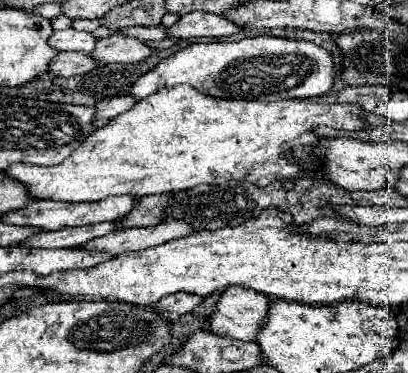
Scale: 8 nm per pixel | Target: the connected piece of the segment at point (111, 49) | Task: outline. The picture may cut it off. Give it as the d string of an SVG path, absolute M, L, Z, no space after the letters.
M107 36L95 42L95 48L89 52L89 56L93 60L97 60L99 64L127 64L127 62L141 62L143 58L147 58L153 50L149 50L145 46L145 42L135 40L135 38L127 38L127 36Z

